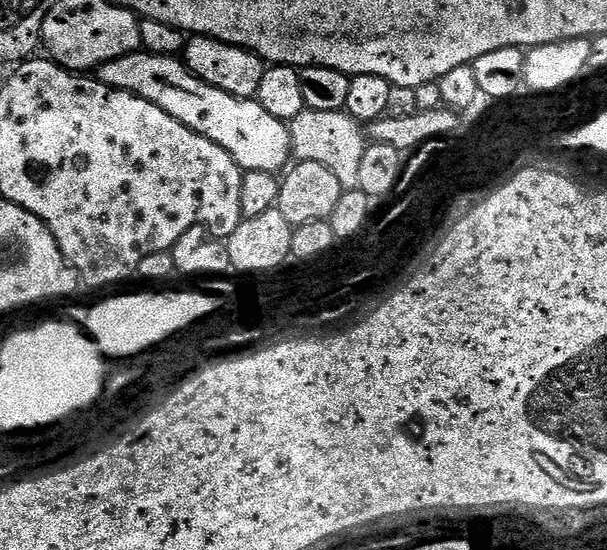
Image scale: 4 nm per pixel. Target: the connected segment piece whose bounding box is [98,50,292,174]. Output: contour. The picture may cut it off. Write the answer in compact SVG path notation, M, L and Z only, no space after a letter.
M137 50L103 64L98 70L98 78L111 88L133 92L135 96L141 96L146 102L166 110L170 118L182 122L190 130L202 134L202 138L208 138L226 150L226 154L230 154L230 158L244 172L280 174L285 171L292 156L285 121L274 118L274 114L266 114L266 110L262 110L254 98L243 100L202 82L186 67L183 59L155 56L153 52Z

